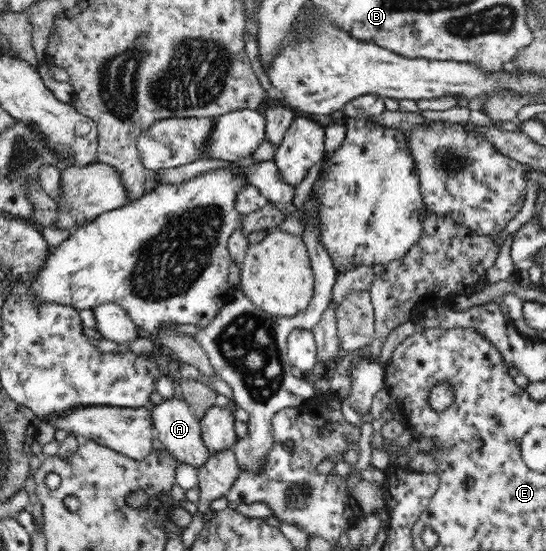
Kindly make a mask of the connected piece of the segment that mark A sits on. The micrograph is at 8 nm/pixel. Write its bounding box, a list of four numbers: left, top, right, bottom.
[149,398,209,468]

